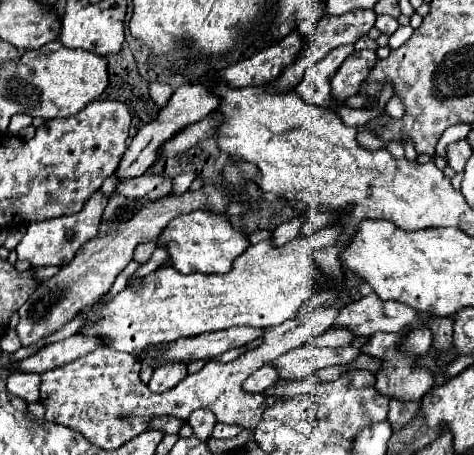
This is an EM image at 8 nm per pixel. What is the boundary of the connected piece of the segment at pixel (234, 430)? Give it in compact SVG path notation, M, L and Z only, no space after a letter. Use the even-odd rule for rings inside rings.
M216 424L214 432L212 432L212 438L234 438L238 436L242 430L238 426L228 426L228 424Z

